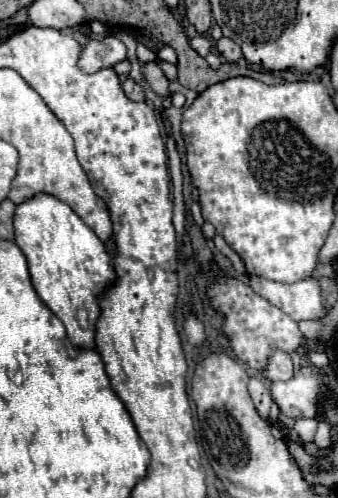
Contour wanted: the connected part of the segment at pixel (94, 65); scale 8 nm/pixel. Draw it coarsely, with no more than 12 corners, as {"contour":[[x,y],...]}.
{"contour":[[116,37],[90,39],[78,67],[96,73],[126,59],[126,45]]}

